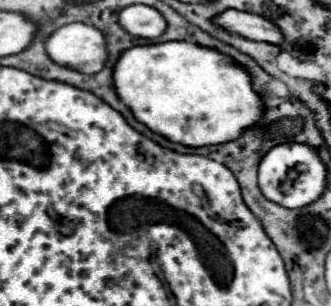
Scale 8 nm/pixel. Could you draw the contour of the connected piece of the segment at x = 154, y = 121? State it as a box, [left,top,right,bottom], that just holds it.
[112,41,264,147]

